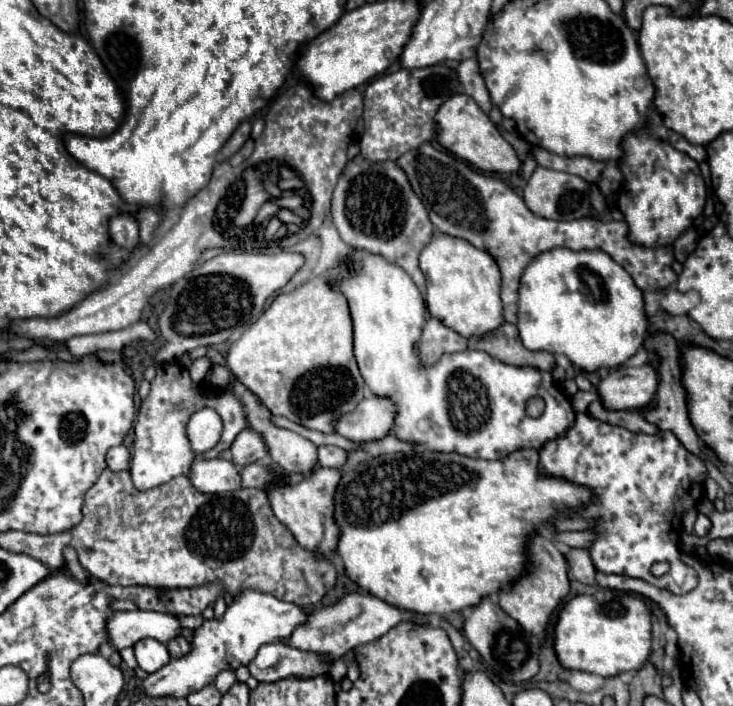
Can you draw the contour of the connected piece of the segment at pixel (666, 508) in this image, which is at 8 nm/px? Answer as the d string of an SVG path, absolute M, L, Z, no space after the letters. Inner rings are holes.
M578 413L576 423L568 429L566 437L554 439L540 449L540 471L546 475L568 479L576 485L590 487L594 491L592 503L570 515L598 519L598 525L594 527L598 539L590 547L590 557L598 571L638 577L676 595L684 595L698 585L696 571L680 561L680 533L684 513L696 507L704 495L704 479L708 477L708 473L704 461L688 453L670 431L660 431L658 435L632 433L624 427L596 421L588 413ZM660 561L670 563L670 571L662 577L654 577L650 573L650 567Z

